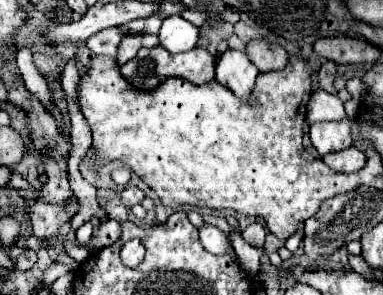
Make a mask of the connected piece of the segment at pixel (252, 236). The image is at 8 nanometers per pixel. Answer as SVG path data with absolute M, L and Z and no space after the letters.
M252 223L242 231L242 239L256 249L264 249L264 237L266 237L266 231L260 223Z

